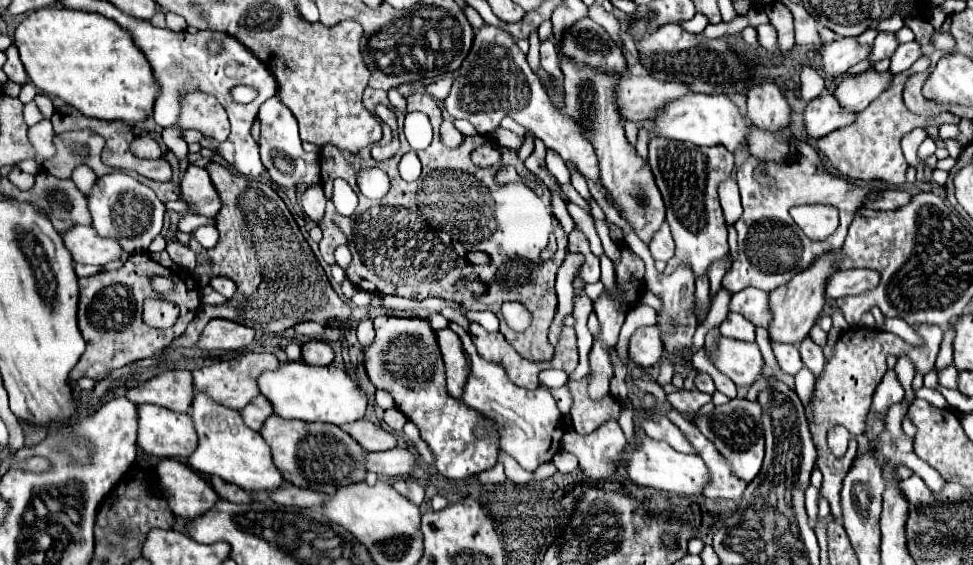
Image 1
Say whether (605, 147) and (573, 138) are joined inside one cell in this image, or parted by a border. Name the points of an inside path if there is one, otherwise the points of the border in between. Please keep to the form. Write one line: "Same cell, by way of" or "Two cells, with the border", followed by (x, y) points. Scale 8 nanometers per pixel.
Two cells, with the border (565, 112), (569, 118), (580, 124), (581, 130), (584, 130), (584, 135), (588, 137), (589, 142), (592, 142), (596, 148), (600, 179), (605, 187)

